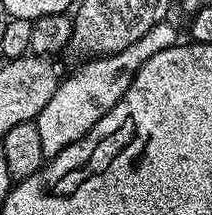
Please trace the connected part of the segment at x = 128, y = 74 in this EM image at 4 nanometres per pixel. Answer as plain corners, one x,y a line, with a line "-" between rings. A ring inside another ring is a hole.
165,21
149,28
149,32
145,32
145,36
137,40
137,44
129,44
129,48
116,54
106,54
103,58
84,61
85,64
80,70
60,81
53,96
49,96
49,104
41,108
34,121
37,132
41,135
44,159
56,158
69,144
81,140
81,136
94,128
97,120
104,118
123,99
140,68
153,60
153,56
157,56
159,52
180,45
179,30
171,25
170,21

